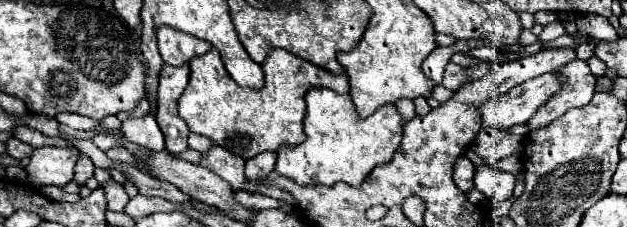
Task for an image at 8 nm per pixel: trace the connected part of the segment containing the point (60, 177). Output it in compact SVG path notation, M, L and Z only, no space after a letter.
M44 146L32 152L28 174L38 186L64 186L74 178L74 166L80 158L76 148Z

